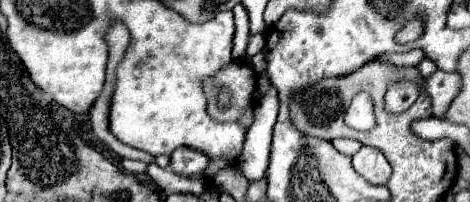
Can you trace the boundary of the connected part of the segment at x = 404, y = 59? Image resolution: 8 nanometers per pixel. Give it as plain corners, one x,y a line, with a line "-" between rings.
410,50
410,52
404,52
404,54
382,54
378,58
388,58
390,64
408,64
408,66
416,66
424,60
424,52
422,50

